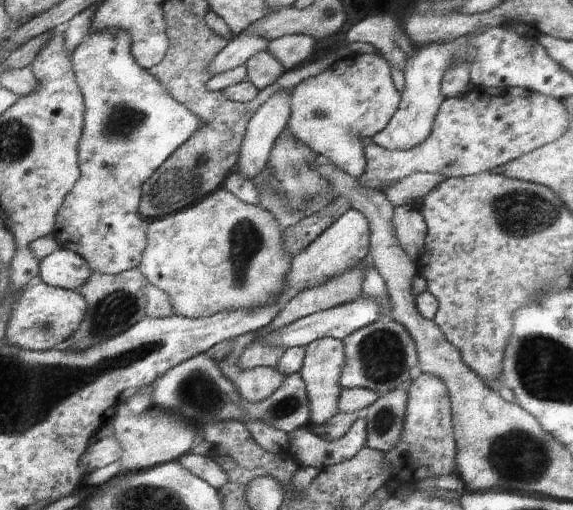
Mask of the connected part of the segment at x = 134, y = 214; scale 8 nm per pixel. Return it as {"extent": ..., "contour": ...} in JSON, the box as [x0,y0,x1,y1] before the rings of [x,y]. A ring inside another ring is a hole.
{"extent":[55,29,202,275],"contour":[[[103,29],[101,31],[91,30],[81,44],[74,50],[73,62],[75,62],[75,72],[80,91],[85,92],[84,104],[89,104],[89,124],[85,124],[85,140],[81,141],[81,164],[85,164],[85,180],[77,184],[77,188],[69,191],[69,200],[65,200],[65,208],[61,208],[61,216],[57,216],[57,232],[55,236],[57,244],[61,249],[69,249],[80,254],[91,266],[91,271],[103,273],[105,275],[116,275],[123,271],[138,267],[142,259],[142,252],[147,248],[147,233],[149,220],[144,219],[138,211],[141,202],[141,192],[143,183],[149,178],[165,160],[169,158],[187,139],[193,136],[194,132],[202,127],[200,116],[193,115],[191,108],[186,107],[176,101],[170,92],[156,79],[149,74],[148,70],[141,68],[133,58],[131,52],[132,40],[124,30]]]}

